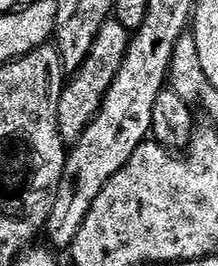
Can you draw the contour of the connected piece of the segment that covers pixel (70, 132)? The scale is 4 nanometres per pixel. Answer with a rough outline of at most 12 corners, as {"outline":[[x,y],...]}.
{"outline":[[115,17],[99,30],[84,66],[65,82],[58,125],[65,144],[100,112],[128,52]]}

